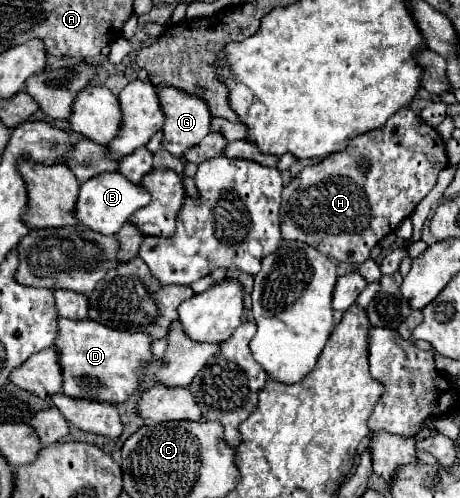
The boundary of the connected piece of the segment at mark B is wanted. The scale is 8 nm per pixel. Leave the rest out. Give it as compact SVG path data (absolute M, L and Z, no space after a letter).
M108 172L108 174L98 174L96 178L90 178L88 182L82 184L80 188L80 196L76 202L76 216L80 220L80 224L100 232L100 234L116 234L124 222L130 220L130 216L148 206L150 202L150 194L146 190L142 190L140 184L128 182L128 178L124 178L120 172Z

